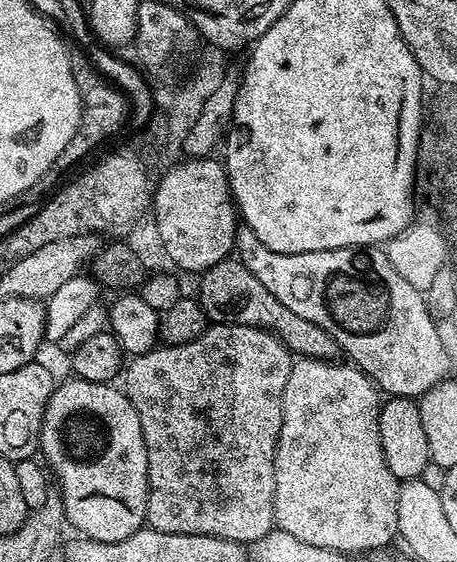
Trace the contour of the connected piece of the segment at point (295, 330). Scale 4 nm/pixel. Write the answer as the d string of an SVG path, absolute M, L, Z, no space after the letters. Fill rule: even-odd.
M226 258L215 266L208 268L206 272L200 273L197 284L196 295L199 297L201 309L205 311L206 321L213 324L238 324L239 326L255 326L264 328L279 337L294 357L306 360L332 360L336 361L339 349L335 338L327 334L315 322L307 322L307 318L299 318L292 310L287 310L255 274L247 270L241 261L236 258Z

